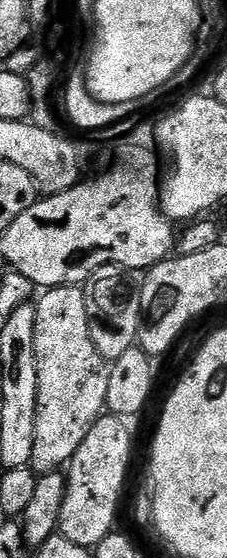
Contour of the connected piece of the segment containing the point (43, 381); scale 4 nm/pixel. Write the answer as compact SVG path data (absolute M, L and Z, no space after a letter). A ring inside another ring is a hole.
M81 285L52 286L36 302L36 444L30 466L39 475L69 467L76 448L106 410L110 366L96 352L88 328L88 304Z

